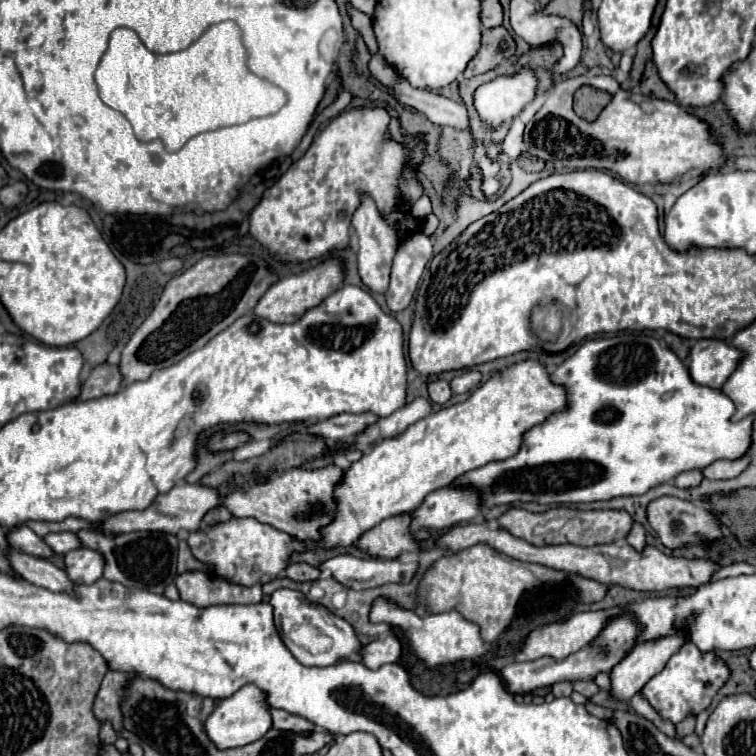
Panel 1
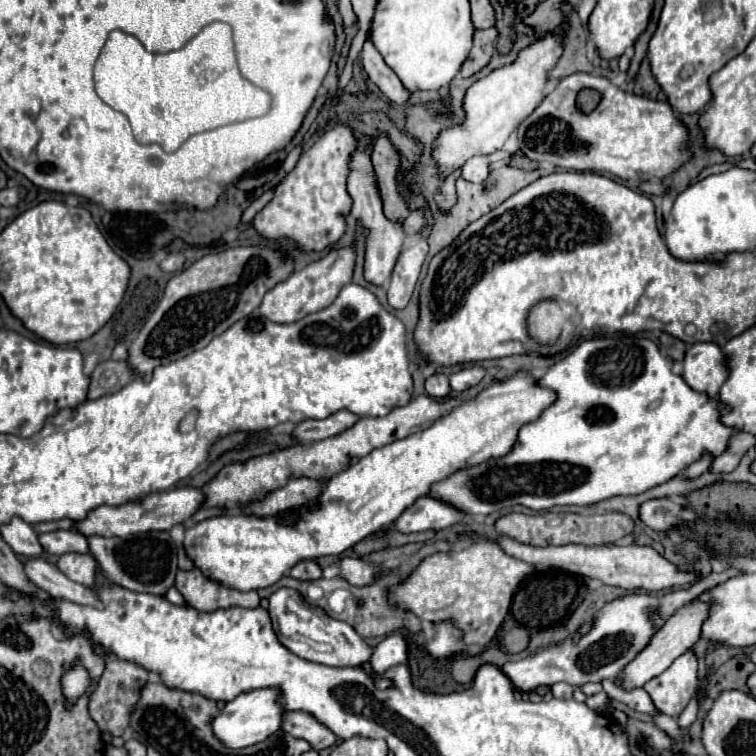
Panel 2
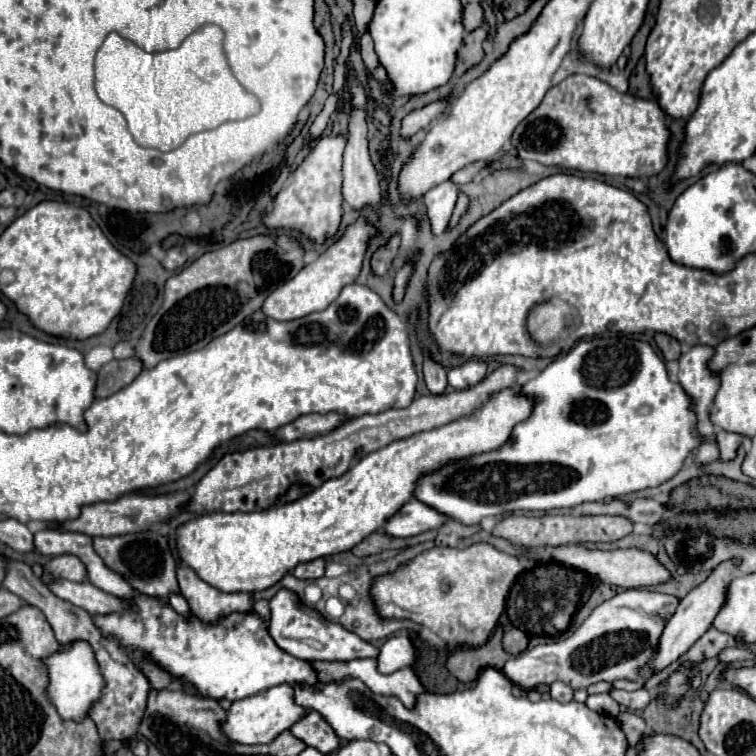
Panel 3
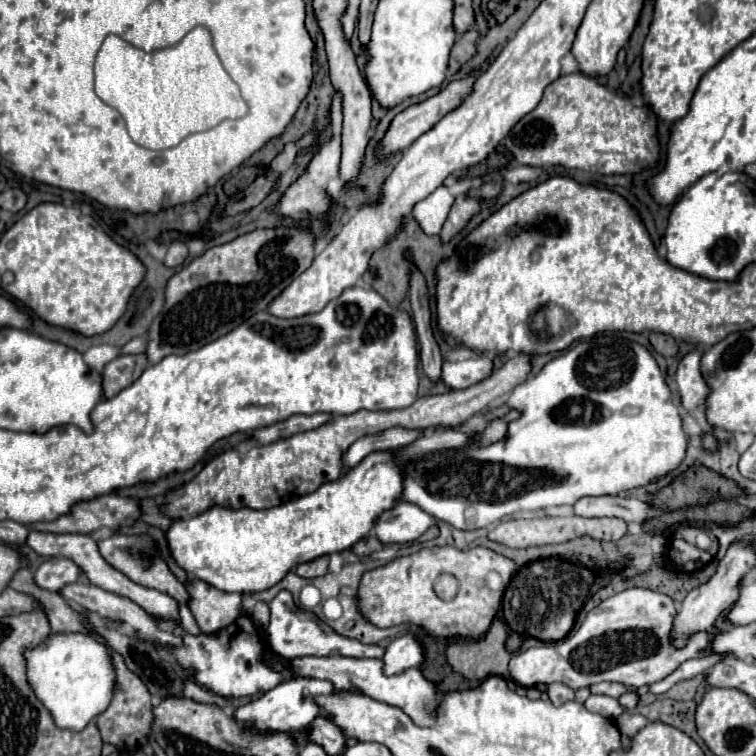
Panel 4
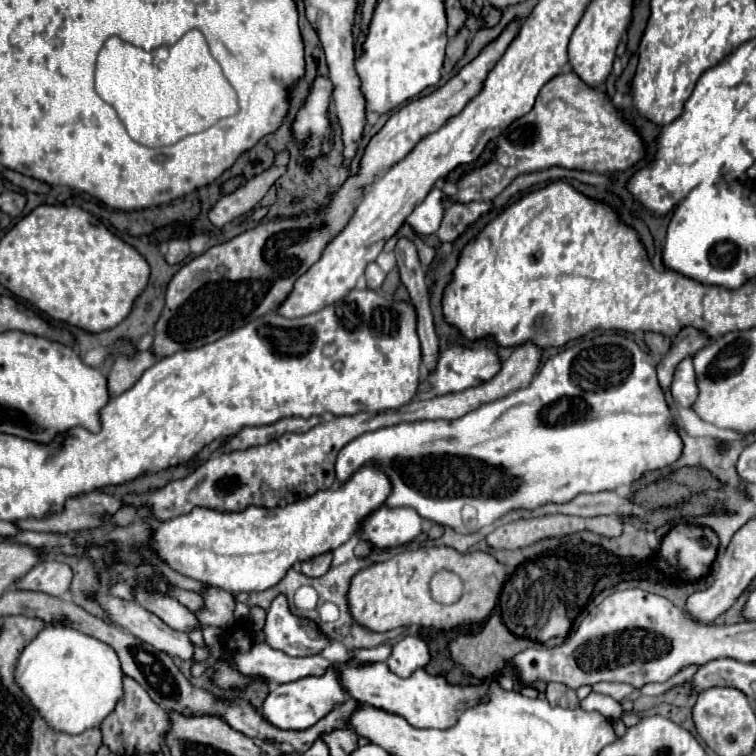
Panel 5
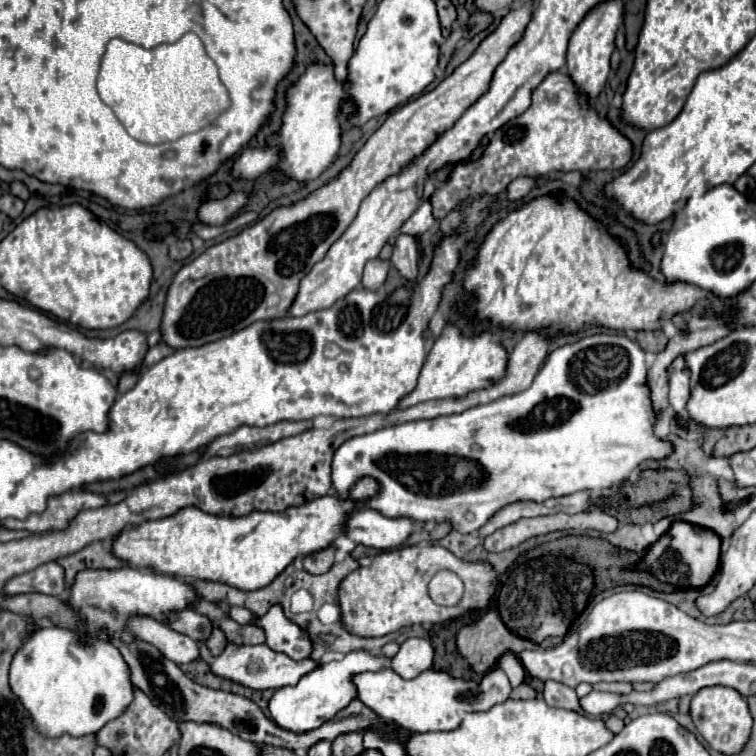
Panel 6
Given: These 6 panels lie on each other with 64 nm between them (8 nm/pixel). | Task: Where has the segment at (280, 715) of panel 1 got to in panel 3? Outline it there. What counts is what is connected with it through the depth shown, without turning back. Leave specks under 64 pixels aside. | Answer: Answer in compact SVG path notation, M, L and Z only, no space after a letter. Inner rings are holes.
M312 710L304 720L296 722L290 732L306 742L306 746L320 750L322 754L330 754L340 746L340 738L336 736L334 728L316 710Z

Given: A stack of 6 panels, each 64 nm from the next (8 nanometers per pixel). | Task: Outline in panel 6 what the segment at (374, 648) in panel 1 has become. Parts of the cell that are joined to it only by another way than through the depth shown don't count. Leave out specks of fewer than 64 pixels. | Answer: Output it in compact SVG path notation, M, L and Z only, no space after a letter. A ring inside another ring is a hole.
M408 638L400 646L400 652L392 658L390 668L402 678L416 678L424 670L432 668L432 658L434 658L434 650L428 640Z

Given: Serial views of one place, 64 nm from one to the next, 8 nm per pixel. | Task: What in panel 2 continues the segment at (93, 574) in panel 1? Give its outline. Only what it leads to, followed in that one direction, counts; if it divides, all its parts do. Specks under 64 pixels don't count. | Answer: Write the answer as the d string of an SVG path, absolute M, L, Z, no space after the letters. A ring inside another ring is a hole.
M62 554L56 562L56 568L64 572L70 580L78 584L94 584L94 572L96 572L96 560L92 554Z

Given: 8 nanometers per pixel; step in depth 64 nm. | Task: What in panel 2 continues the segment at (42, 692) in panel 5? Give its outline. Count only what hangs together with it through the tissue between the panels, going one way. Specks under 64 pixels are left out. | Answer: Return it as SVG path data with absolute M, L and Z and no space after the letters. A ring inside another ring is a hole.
M80 658L74 660L74 664L62 674L60 678L60 686L62 686L62 696L64 696L64 706L70 710L92 686L92 678L88 674L88 670L82 666Z

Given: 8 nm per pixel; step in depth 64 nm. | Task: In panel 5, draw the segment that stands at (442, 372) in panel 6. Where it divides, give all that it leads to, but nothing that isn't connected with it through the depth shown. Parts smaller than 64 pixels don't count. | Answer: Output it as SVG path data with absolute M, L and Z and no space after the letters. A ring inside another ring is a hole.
M446 344L444 348L440 348L440 354L438 354L438 362L436 362L434 372L430 372L426 376L426 380L420 382L414 400L436 398L436 396L444 396L444 394L452 394L452 392L462 392L462 390L480 386L482 382L488 382L490 378L494 378L500 372L500 366L502 366L500 354L490 344L480 344L480 346Z

